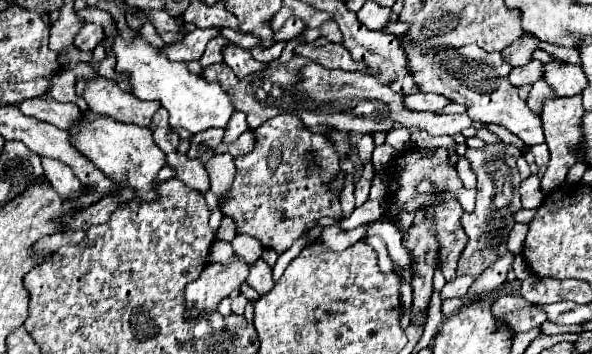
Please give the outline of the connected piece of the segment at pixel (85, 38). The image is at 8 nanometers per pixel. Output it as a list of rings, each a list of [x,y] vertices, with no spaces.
[[[83,24],[81,32],[77,34],[77,38],[75,38],[73,44],[79,50],[87,52],[87,50],[93,50],[101,40],[103,40],[103,28],[99,24]]]

